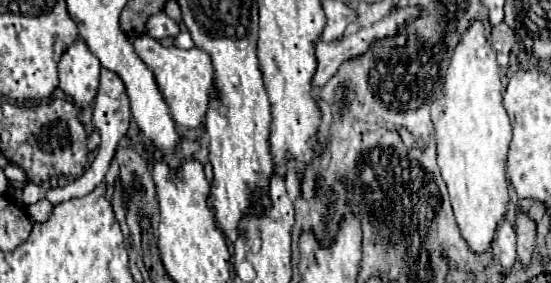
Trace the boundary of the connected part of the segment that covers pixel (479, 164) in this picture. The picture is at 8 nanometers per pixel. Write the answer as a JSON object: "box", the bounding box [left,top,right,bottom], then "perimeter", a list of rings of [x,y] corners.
{"box":[432,22,512,254],"perimeter":[[[474,22],[466,30],[454,52],[446,84],[432,104],[432,122],[438,140],[438,166],[448,186],[460,236],[474,254],[484,254],[492,246],[498,222],[508,212],[506,154],[512,126],[502,106],[496,52],[486,42],[482,22]]]}

